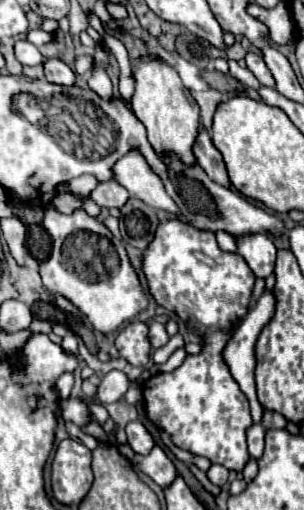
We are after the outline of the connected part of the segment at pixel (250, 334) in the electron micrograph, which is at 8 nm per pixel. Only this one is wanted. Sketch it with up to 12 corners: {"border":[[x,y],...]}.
{"border":[[265,292],[225,344],[233,380],[261,422],[255,390],[255,342],[273,318],[275,296]]}

